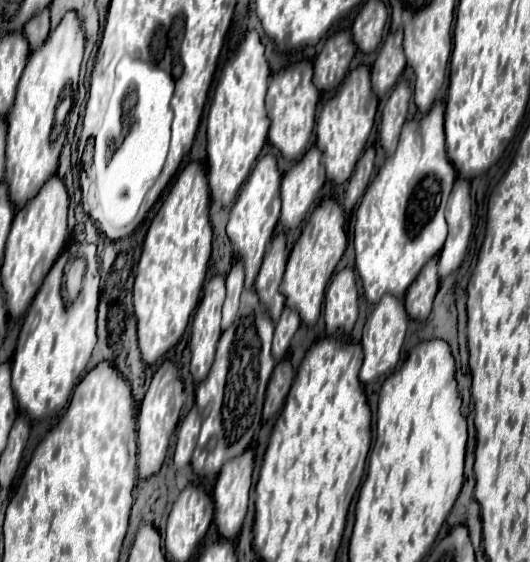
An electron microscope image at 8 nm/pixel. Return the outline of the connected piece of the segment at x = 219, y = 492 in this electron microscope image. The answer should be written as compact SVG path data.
M244 451L236 459L224 463L216 487L214 487L214 505L216 505L216 527L220 535L228 541L236 541L248 511L248 497L252 485L254 455Z

